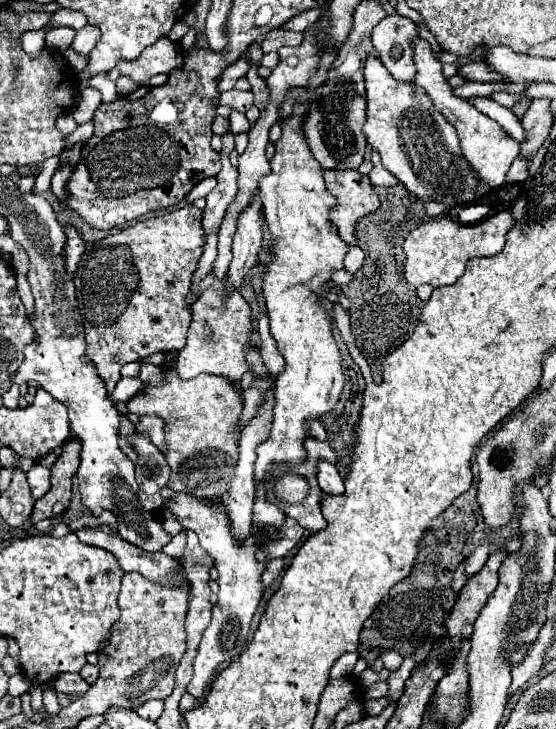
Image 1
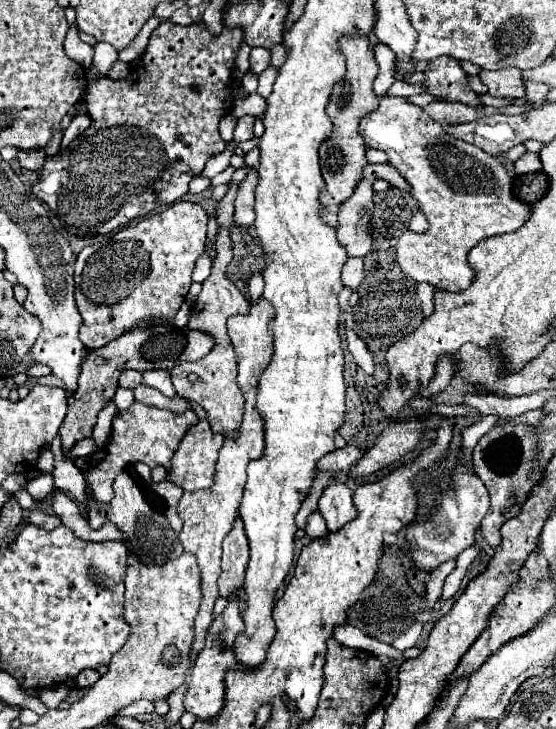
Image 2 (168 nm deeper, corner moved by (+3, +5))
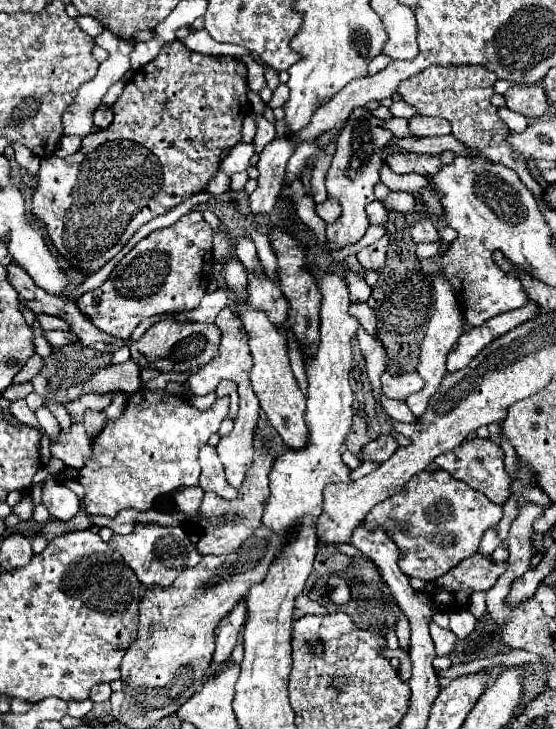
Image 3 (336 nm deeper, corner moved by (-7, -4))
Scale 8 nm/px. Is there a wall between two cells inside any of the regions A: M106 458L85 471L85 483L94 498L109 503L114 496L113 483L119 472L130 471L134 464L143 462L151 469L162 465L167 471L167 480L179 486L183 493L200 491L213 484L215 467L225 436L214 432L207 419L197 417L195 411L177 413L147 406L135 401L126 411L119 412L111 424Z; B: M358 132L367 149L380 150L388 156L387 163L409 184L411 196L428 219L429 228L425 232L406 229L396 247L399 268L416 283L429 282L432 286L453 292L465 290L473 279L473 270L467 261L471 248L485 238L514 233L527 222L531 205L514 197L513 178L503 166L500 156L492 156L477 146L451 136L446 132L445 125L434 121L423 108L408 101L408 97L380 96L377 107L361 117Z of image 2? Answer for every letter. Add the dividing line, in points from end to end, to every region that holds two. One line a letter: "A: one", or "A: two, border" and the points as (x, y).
A: two, border (197, 417), (179, 440), (168, 465), (168, 471)
B: one

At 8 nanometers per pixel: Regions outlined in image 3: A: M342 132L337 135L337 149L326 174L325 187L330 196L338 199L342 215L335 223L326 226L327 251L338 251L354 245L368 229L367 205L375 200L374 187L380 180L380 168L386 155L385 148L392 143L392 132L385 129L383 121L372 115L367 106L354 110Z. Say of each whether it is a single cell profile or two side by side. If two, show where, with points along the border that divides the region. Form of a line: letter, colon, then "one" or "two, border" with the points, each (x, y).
A: one

